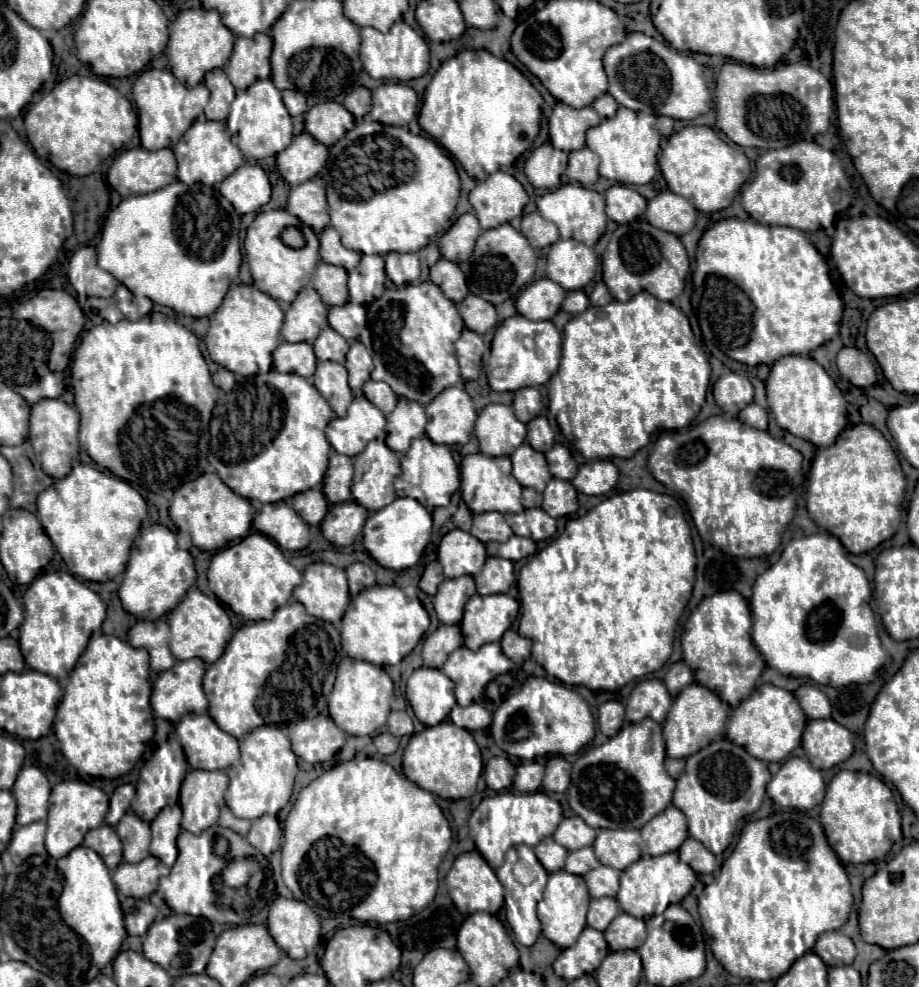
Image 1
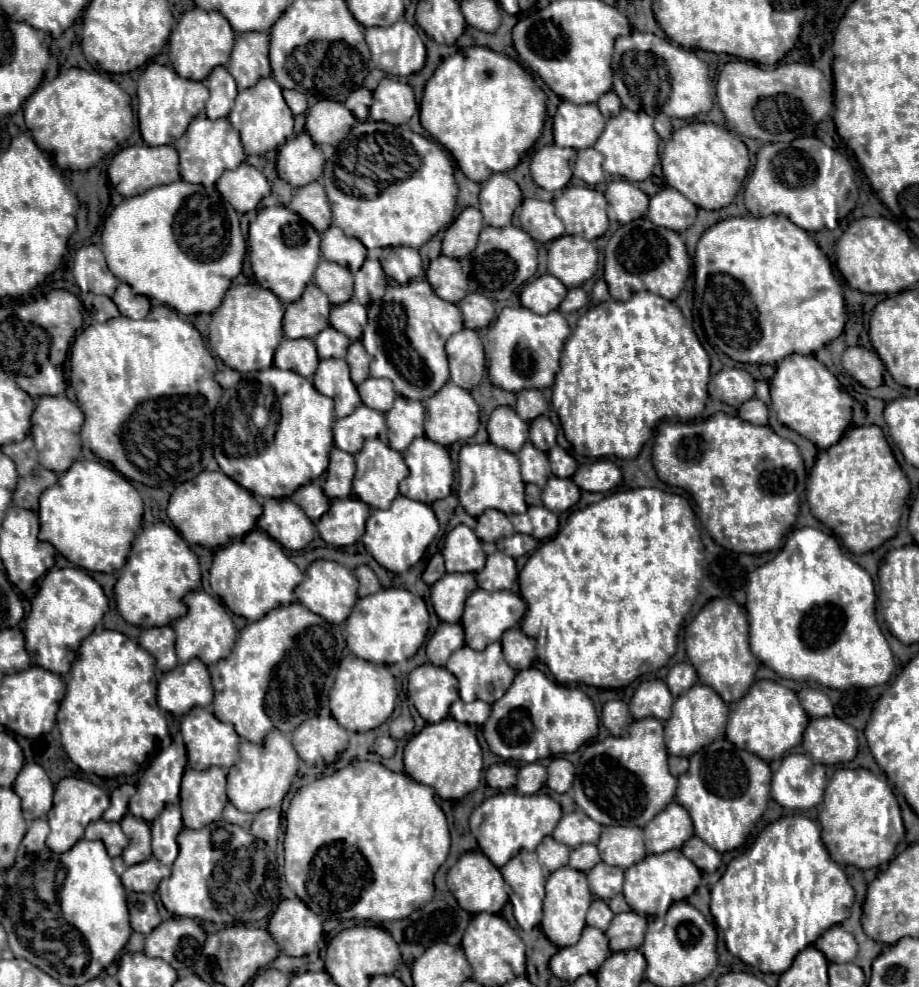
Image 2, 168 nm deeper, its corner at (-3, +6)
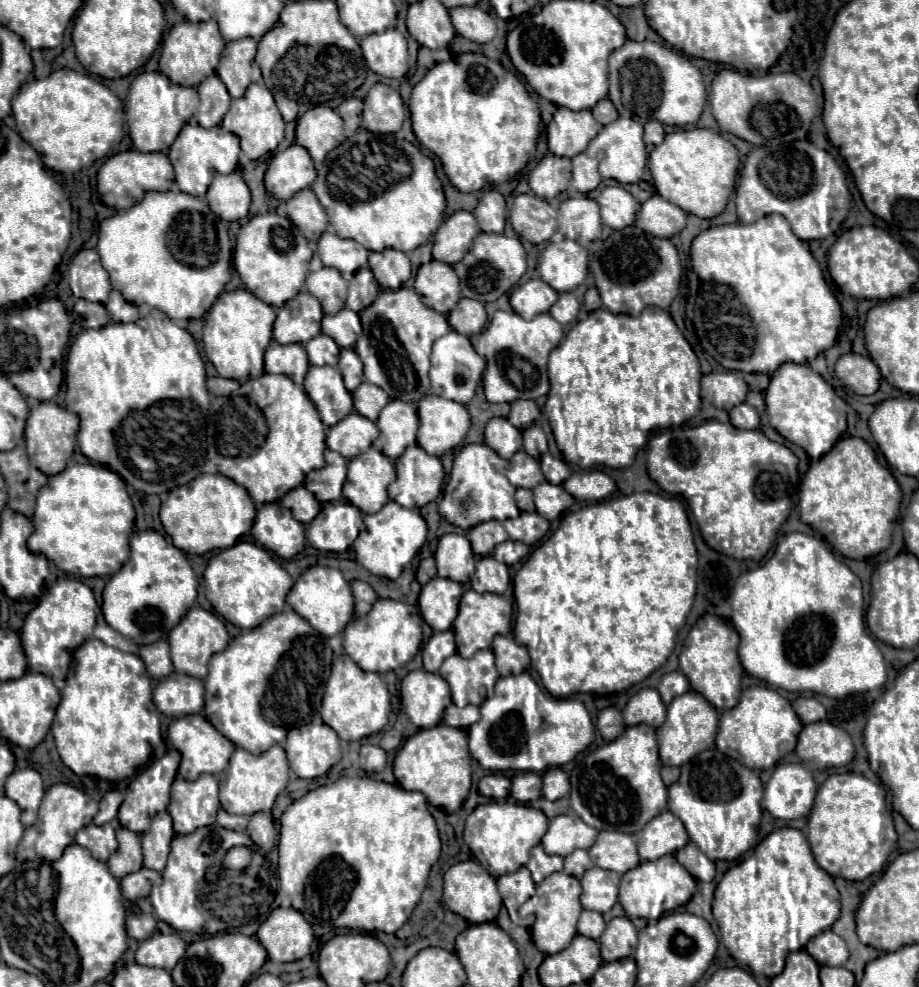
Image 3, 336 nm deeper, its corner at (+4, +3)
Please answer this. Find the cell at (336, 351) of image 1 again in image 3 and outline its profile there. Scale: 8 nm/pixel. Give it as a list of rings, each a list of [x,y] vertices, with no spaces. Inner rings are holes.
[[[320,334],[320,336],[312,338],[310,342],[304,344],[304,348],[308,352],[308,360],[310,360],[312,366],[336,366],[338,364],[340,348],[326,334]]]

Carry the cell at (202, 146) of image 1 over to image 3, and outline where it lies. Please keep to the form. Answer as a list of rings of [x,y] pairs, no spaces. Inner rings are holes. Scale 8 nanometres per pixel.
[[[196,122],[184,124],[182,132],[178,134],[178,138],[174,140],[174,144],[168,150],[168,158],[176,172],[178,188],[182,192],[188,192],[188,194],[200,196],[200,198],[206,194],[206,190],[214,178],[214,172],[228,174],[238,168],[238,154],[240,154],[240,140],[236,134],[226,132],[220,126],[214,126],[208,130]]]

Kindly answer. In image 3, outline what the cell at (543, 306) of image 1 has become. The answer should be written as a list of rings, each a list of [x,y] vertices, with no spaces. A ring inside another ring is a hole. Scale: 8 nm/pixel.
[[[528,280],[510,292],[510,304],[514,312],[524,316],[526,320],[548,312],[556,300],[558,292],[552,290],[544,280]]]

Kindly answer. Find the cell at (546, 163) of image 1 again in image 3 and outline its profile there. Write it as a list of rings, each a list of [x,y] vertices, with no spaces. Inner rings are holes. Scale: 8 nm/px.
[[[546,154],[528,176],[532,192],[540,198],[554,198],[568,188],[572,176],[572,162],[554,154]]]

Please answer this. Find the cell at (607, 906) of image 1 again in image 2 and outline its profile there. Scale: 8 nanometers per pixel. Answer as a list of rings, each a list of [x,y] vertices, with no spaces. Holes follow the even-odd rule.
[[[593,899],[591,907],[589,907],[589,911],[587,911],[587,925],[605,931],[605,929],[609,927],[611,919],[613,919],[613,911],[609,909],[607,901],[603,901],[603,899]]]

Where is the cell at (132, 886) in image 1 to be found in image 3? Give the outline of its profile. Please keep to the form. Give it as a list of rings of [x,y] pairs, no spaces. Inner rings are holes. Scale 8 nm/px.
[[[142,868],[138,872],[128,874],[126,878],[120,880],[122,886],[122,894],[126,900],[138,900],[138,898],[148,898],[150,890],[152,890],[152,882],[158,878],[156,872]]]

